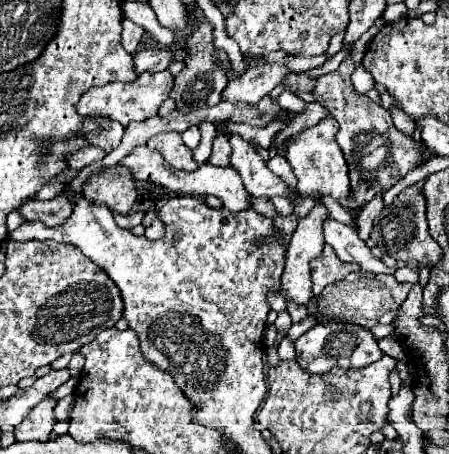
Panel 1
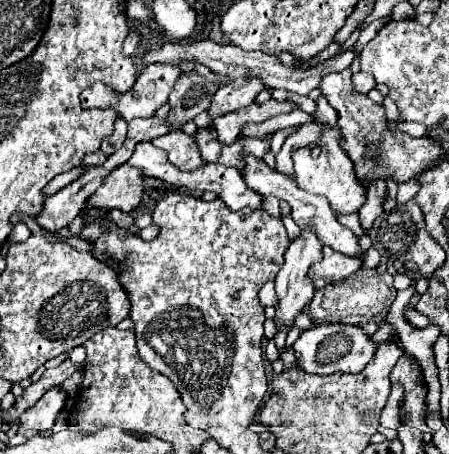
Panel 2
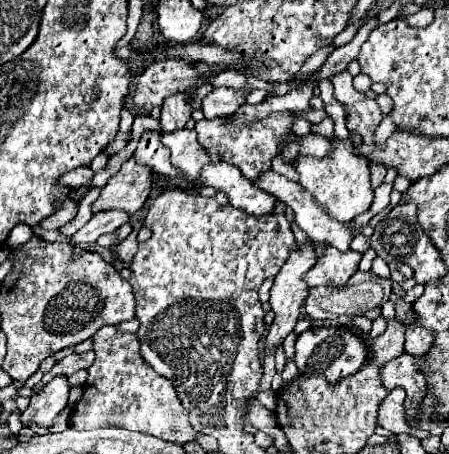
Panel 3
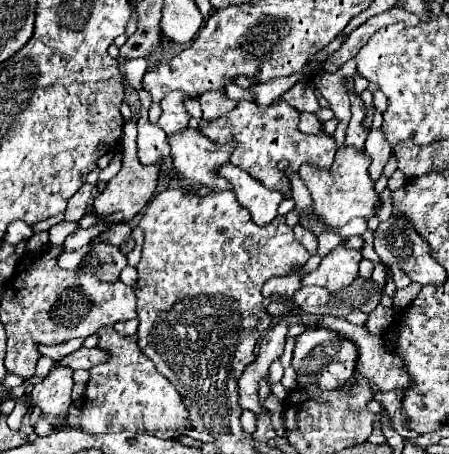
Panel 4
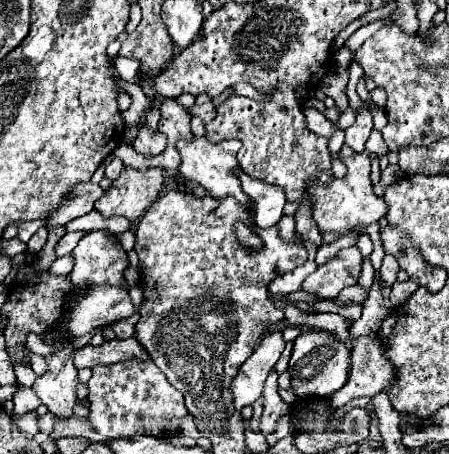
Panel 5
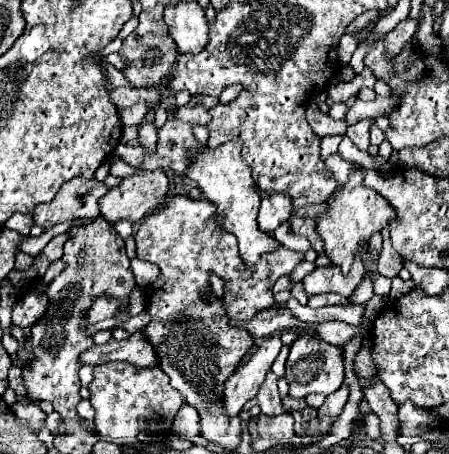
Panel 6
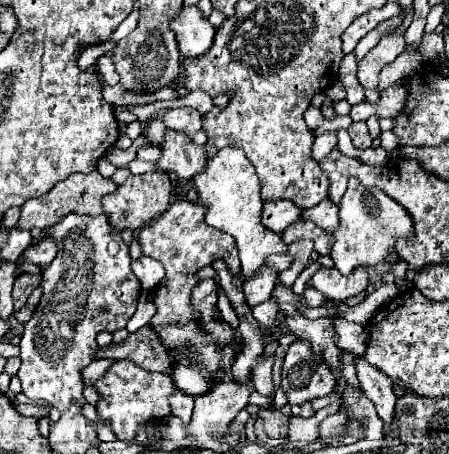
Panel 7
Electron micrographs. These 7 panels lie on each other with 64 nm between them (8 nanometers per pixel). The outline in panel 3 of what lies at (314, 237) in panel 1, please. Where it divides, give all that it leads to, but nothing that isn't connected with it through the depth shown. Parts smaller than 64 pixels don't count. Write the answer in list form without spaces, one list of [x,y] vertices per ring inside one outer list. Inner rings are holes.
[[[306,242],[306,244],[298,244],[296,250],[290,252],[286,264],[280,268],[280,272],[276,274],[274,278],[274,286],[272,286],[272,296],[270,296],[270,306],[276,314],[270,330],[268,330],[268,336],[266,336],[266,346],[270,348],[276,348],[296,326],[298,318],[300,318],[300,310],[302,310],[302,304],[308,296],[308,290],[310,286],[304,282],[304,272],[308,272],[308,268],[312,268],[312,264],[316,264],[316,252],[314,252],[314,244],[312,242]]]

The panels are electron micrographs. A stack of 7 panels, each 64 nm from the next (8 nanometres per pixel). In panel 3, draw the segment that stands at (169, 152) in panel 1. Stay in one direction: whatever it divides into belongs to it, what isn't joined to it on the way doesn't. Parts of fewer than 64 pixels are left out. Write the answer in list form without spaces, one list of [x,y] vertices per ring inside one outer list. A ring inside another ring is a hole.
[[[182,128],[170,134],[164,134],[160,142],[170,148],[170,160],[176,168],[180,168],[188,178],[196,178],[202,166],[218,162],[220,156],[208,156],[206,150],[198,144],[196,132]]]

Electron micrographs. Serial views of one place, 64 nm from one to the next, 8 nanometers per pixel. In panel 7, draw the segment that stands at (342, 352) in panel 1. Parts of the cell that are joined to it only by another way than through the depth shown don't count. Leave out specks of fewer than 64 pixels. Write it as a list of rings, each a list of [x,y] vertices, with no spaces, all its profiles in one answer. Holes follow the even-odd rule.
[[[296,340],[284,358],[282,388],[286,390],[288,404],[300,406],[314,398],[328,396],[336,388],[332,368],[322,362],[322,356],[312,352],[306,340]]]

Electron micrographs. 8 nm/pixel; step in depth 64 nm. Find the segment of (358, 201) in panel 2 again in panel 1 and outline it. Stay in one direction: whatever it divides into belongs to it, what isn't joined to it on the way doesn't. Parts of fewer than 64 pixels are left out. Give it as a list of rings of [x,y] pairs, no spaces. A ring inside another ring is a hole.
[[[324,118],[316,126],[298,132],[296,136],[288,138],[286,144],[286,160],[290,162],[296,178],[298,178],[298,192],[320,192],[330,194],[336,200],[348,196],[348,166],[338,148],[334,134],[336,134],[336,120]]]

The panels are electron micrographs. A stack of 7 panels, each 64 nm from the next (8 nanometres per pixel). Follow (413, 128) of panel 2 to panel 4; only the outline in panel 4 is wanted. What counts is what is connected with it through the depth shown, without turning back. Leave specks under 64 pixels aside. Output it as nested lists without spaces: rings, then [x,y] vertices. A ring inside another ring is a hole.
[[[382,128],[372,130],[368,134],[364,152],[372,158],[372,164],[370,164],[370,178],[372,178],[372,182],[376,182],[382,176],[382,170],[384,170],[388,158],[390,158],[390,150],[392,150],[392,146],[388,144]]]

